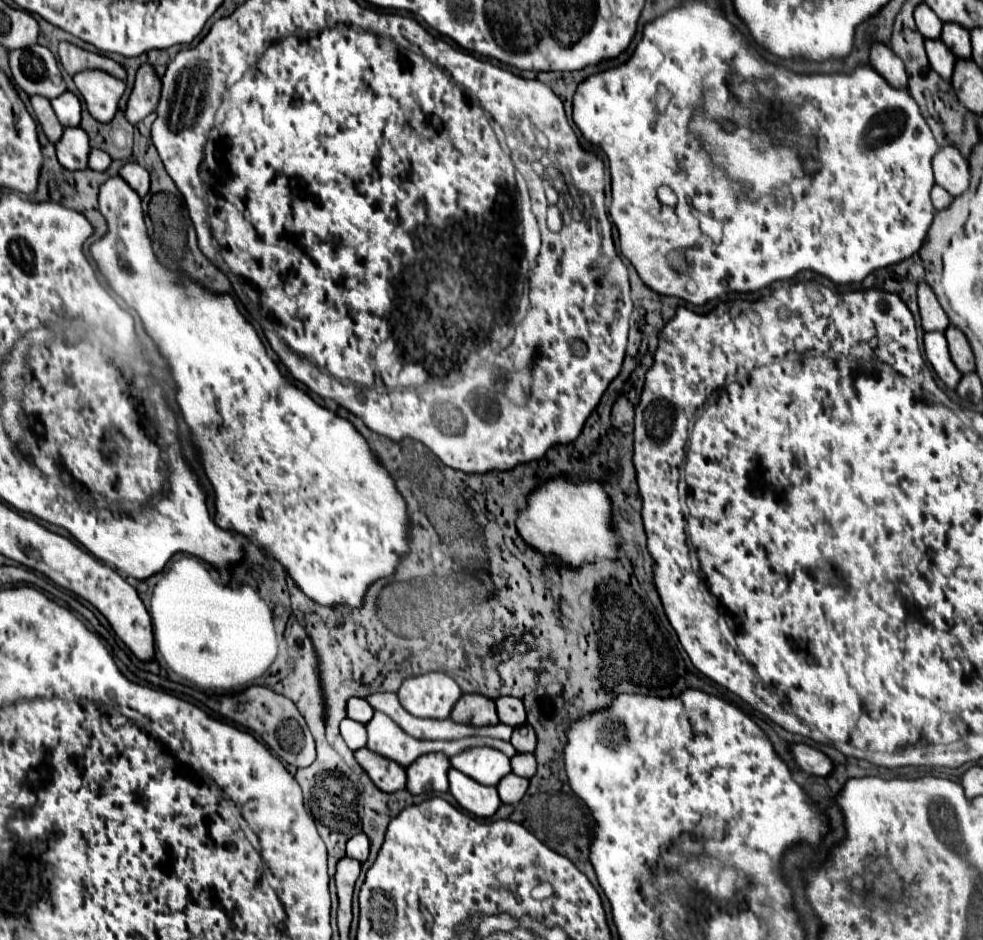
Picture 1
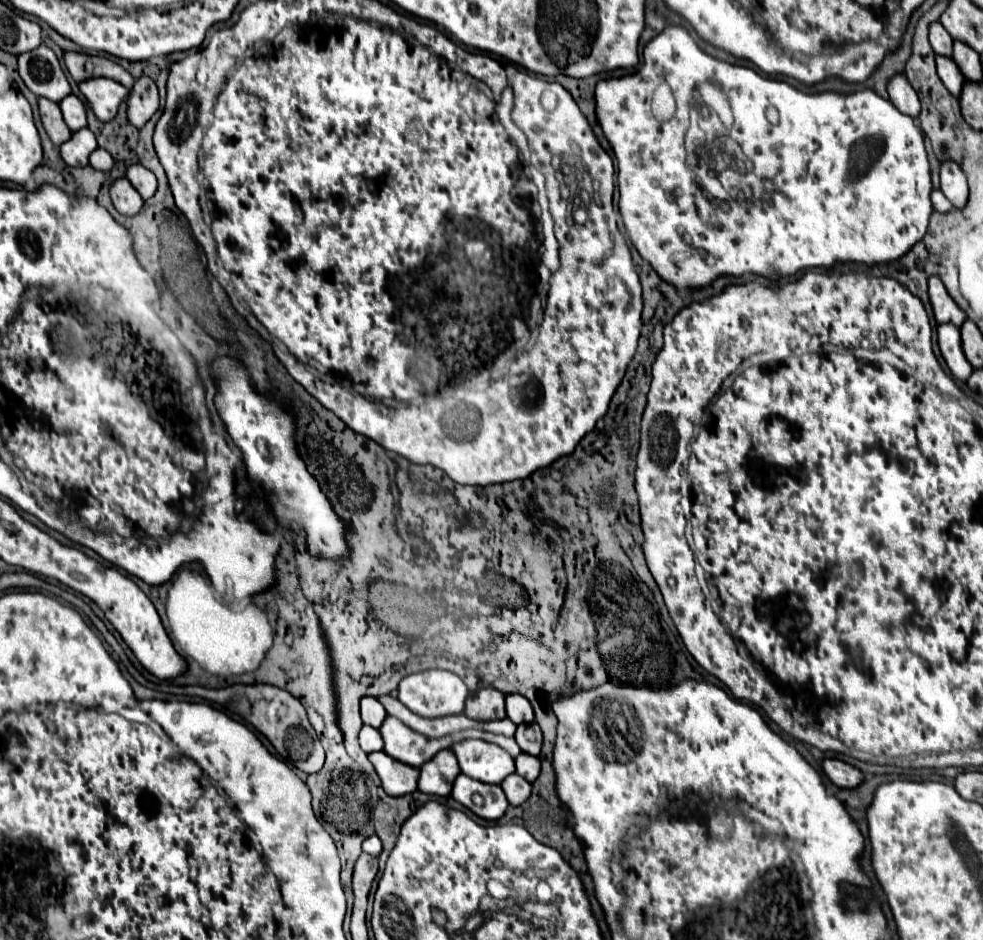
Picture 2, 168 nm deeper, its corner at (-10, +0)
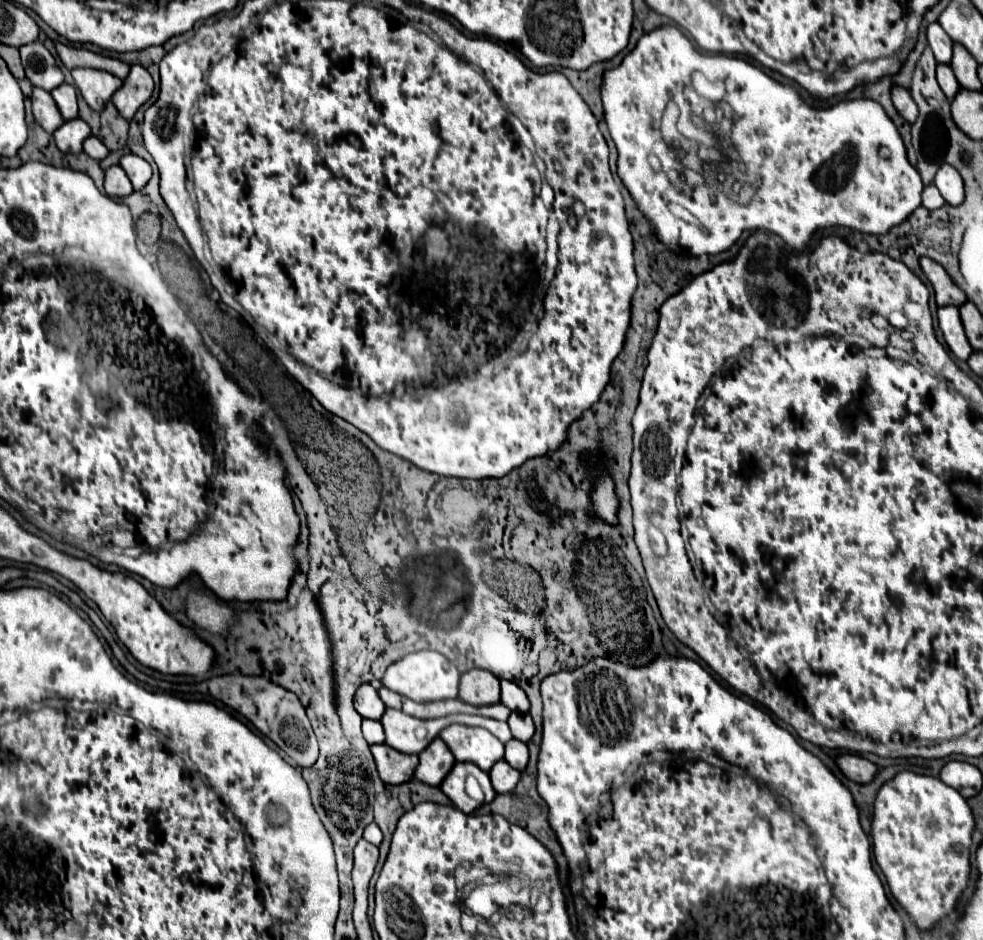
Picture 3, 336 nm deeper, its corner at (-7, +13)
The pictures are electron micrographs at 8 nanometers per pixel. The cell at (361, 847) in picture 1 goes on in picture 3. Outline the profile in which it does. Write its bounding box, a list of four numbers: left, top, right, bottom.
[364,822,382,846]

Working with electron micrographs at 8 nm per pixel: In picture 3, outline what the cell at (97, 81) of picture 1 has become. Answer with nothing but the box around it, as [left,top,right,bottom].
[72,68,122,112]

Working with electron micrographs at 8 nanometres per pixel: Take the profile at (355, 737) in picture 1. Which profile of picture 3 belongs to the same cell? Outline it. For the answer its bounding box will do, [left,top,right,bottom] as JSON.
[362,720,384,744]

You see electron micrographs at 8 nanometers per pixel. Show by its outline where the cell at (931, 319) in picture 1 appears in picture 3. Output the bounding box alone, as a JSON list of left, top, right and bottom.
[920,258,966,306]

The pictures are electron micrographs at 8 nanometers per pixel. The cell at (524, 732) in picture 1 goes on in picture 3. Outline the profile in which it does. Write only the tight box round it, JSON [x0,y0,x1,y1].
[508,712,534,742]

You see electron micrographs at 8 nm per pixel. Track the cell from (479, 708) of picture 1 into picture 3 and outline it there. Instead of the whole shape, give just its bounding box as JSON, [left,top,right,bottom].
[460,670,500,706]

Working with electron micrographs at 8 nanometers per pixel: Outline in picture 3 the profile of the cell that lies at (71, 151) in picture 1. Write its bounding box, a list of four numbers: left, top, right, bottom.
[54,118,90,154]

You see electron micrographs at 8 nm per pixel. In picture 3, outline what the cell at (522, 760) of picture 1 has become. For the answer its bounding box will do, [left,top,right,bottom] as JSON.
[504,740,528,770]

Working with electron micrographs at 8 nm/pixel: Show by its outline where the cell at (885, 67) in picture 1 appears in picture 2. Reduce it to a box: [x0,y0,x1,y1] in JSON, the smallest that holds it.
[887,75,921,117]

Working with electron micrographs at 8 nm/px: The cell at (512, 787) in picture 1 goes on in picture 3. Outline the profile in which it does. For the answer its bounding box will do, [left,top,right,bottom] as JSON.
[490,760,520,794]

